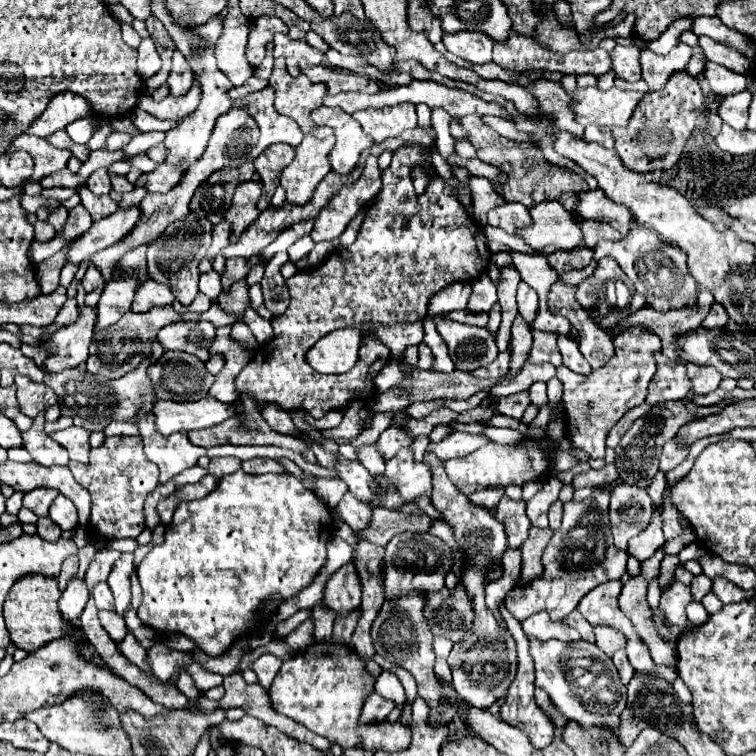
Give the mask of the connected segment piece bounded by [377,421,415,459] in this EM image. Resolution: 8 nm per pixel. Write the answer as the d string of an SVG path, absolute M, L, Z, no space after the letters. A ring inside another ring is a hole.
M401 421L401 423L393 423L387 431L381 433L381 437L377 441L377 447L379 447L379 451L383 453L385 459L391 459L401 447L411 445L411 439L415 439L415 437L411 437L407 433L405 423Z

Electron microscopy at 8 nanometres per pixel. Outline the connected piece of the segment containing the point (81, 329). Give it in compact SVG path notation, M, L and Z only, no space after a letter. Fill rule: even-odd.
M79 287L77 301L81 309L79 321L69 327L63 327L63 331L57 331L53 335L51 343L42 345L48 349L55 349L55 355L45 359L45 367L51 373L59 373L69 367L79 367L89 357L89 345L93 341L93 331L95 331L95 309L85 305L83 287Z

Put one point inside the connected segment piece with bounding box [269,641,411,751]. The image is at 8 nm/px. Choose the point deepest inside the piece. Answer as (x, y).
(323, 687)

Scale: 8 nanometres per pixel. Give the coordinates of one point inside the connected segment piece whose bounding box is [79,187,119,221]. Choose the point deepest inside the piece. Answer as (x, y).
(99, 206)

